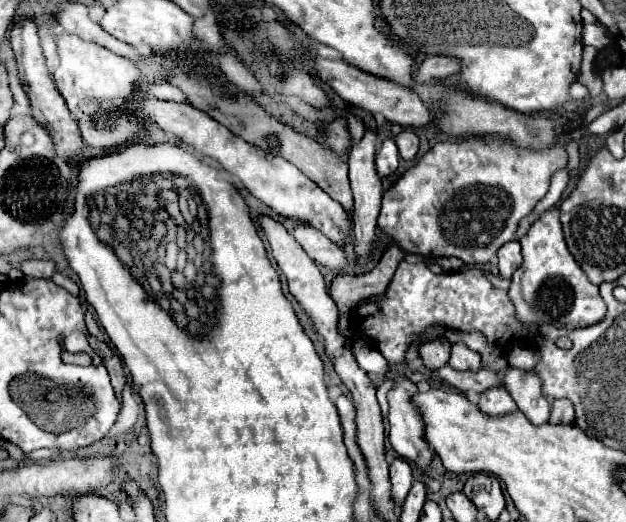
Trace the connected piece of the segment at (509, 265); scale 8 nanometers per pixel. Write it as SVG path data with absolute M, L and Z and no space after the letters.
M511 241L511 243L505 243L499 251L497 251L497 257L499 257L499 273L501 277L505 279L511 279L513 271L521 265L521 245L519 241Z

